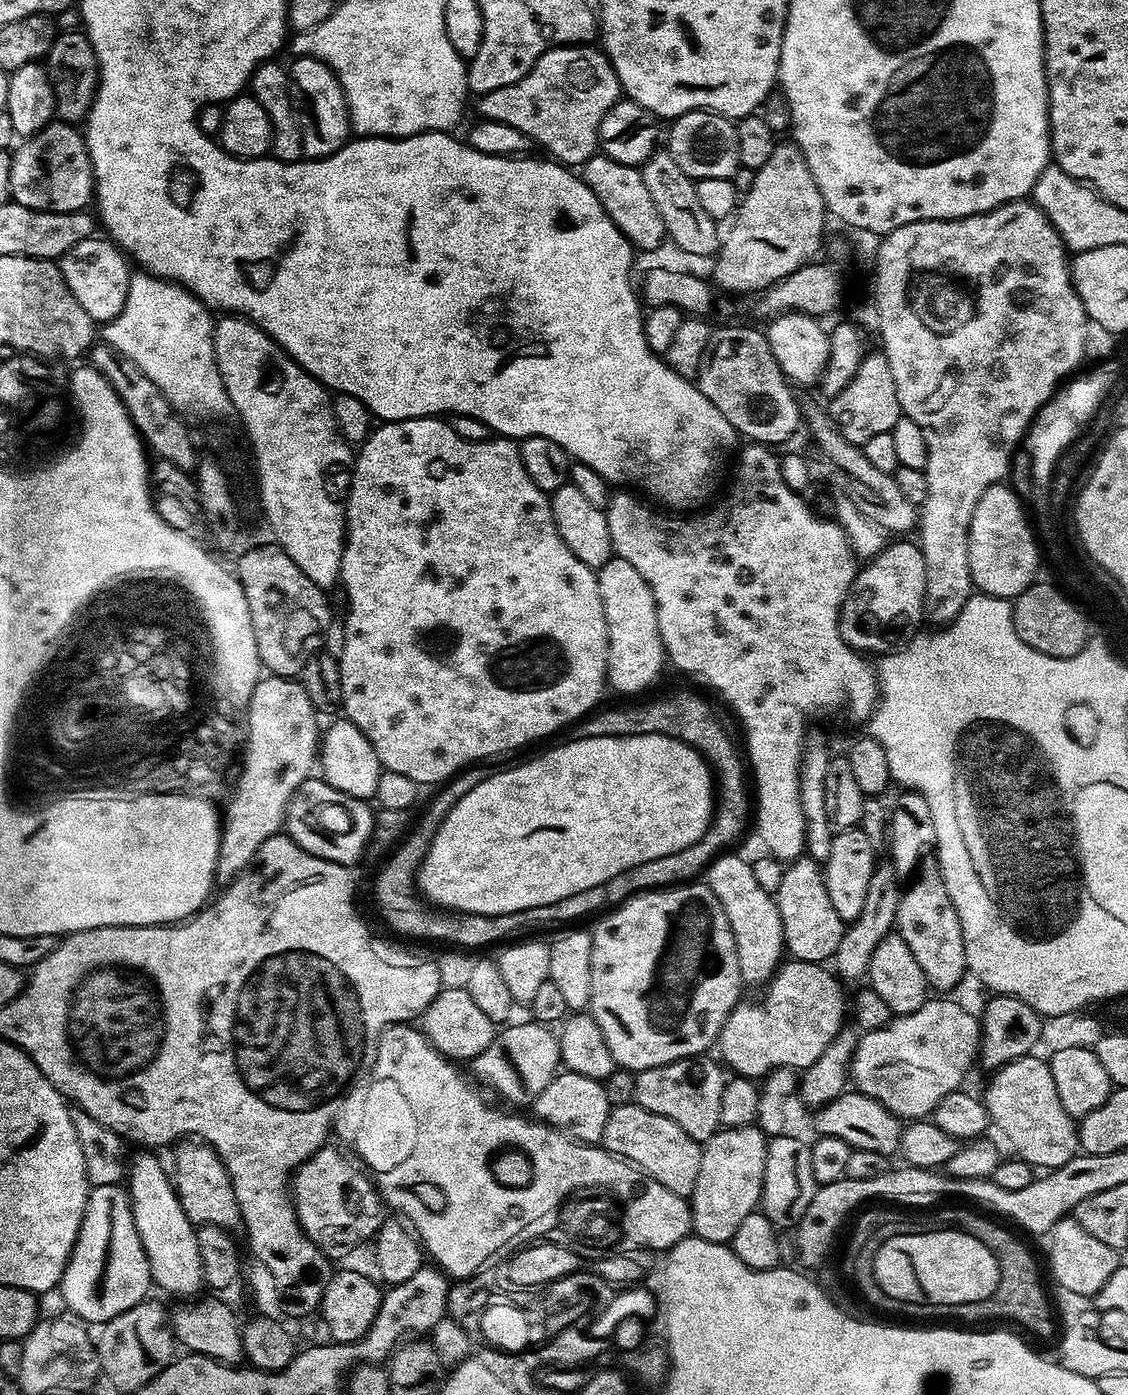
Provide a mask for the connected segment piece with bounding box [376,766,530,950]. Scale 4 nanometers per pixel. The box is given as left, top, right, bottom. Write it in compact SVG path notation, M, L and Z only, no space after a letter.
M473 766L455 776L452 777L451 780L447 781L439 789L440 792L437 794L436 797L433 798L432 801L429 802L428 804L428 809L425 810L424 813L421 814L420 818L418 816L418 819L411 825L410 831L403 837L402 840L396 845L395 848L391 851L390 855L379 865L380 868L380 873L377 874L376 876L376 904L378 907L380 907L380 912L382 915L384 915L384 920L386 923L389 924L390 927L393 928L394 931L397 932L398 935L400 936L413 936L414 939L416 940L445 940L446 945L448 946L455 946L457 949L460 950L476 950L474 948L484 948L487 946L487 944L496 944L499 945L501 942L507 941L509 938L507 936L512 936L515 934L516 931L519 930L520 927L523 926L523 924L527 925L530 920L529 913L527 912L515 912L514 914L502 914L501 916L483 916L482 914L470 914L469 912L447 912L444 910L437 910L435 907L428 906L425 907L425 905L422 903L422 896L421 893L418 891L418 880L417 877L419 877L420 874L420 867L422 866L422 862L426 858L426 854L430 850L430 846L432 845L432 839L434 838L434 834L436 831L440 829L440 824L441 822L446 818L446 814L450 814L450 810L453 808L455 804L457 804L462 798L466 798L466 794L470 794L470 790L474 790L474 786L478 786L478 782L482 782L486 778L490 778L493 774L493 769L491 767L488 768L488 766Z

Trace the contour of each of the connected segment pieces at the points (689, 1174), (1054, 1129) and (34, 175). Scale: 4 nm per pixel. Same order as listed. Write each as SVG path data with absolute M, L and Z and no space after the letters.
M635 1102L620 1104L617 1108L615 1105L606 1118L600 1144L610 1154L635 1164L645 1176L674 1190L674 1194L691 1197L694 1182L698 1182L698 1166L702 1166L702 1144L690 1138L678 1122L670 1122L670 1118L662 1118L662 1114L654 1114Z
M1027 1055L995 1069L991 1076L988 1089L982 1092L988 1119L991 1127L1008 1139L1019 1159L1025 1160L1033 1169L1051 1170L1066 1166L1070 1158L1078 1155L1078 1124L1073 1116L1066 1114L1066 1106L1062 1106L1062 1098L1058 1098L1051 1063Z
M53 119L42 130L21 139L11 154L10 190L15 203L43 212L78 212L93 203L96 183L92 163L84 133L77 125Z

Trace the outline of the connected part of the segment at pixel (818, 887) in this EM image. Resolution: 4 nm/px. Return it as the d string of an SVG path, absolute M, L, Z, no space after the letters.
M811 858L791 861L785 867L774 899L782 918L787 955L791 959L811 964L831 961L838 950L838 942L842 942L846 922L838 918L838 910L834 910L834 905L830 903L830 894L826 894L823 867Z

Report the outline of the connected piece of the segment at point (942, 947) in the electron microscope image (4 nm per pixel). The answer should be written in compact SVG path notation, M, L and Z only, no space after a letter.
M928 858L921 863L915 873L912 885L905 887L900 894L900 905L896 915L895 931L910 946L922 974L926 974L929 989L940 994L948 994L963 982L968 972L966 946L962 938L962 926L958 922L958 910L950 902L946 882L940 873L940 865L935 859Z

